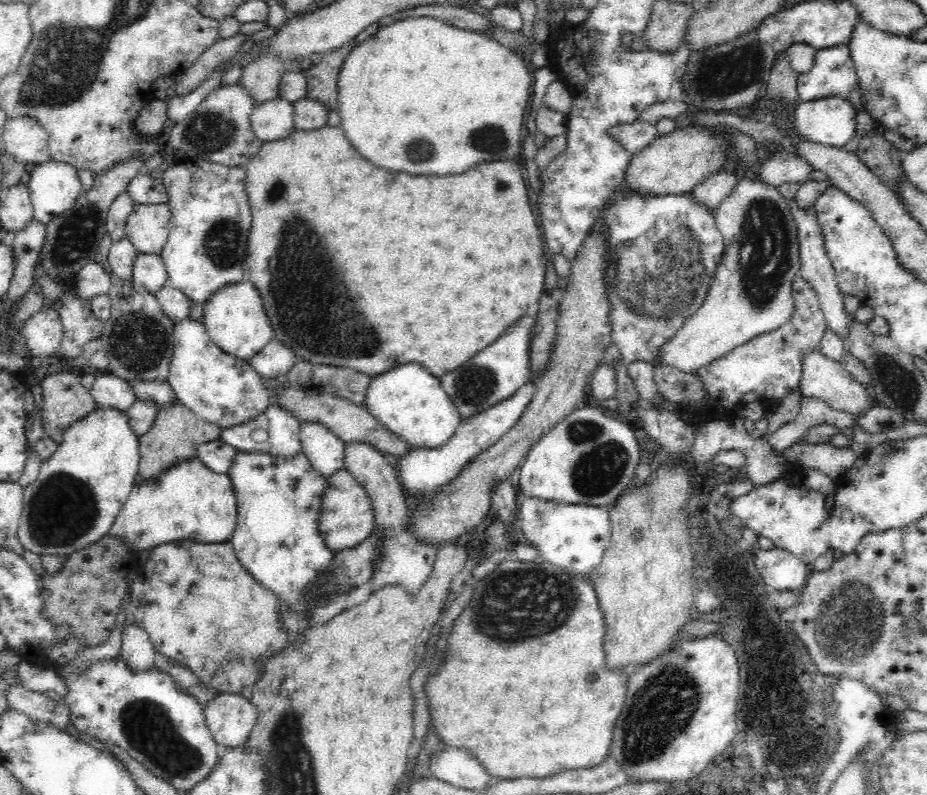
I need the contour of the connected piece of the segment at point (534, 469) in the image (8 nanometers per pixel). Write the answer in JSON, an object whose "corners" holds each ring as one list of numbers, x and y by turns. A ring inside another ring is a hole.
{"corners":[[578,406,566,418,557,422,530,446,528,454,519,465,519,486,526,497,546,502,579,504,584,506,610,506,634,481,634,468,640,458,632,426,620,418,602,411,600,407]]}

